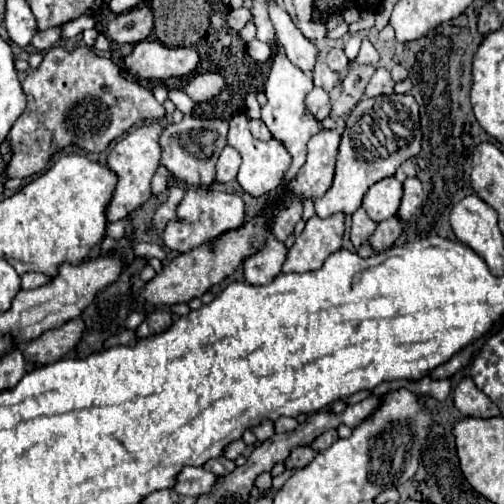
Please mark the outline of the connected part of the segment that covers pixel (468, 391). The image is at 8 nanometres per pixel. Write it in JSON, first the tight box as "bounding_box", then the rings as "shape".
{"bounding_box":[454,378,498,418],"shape":[[[464,378],[456,390],[454,390],[454,404],[464,416],[478,416],[478,418],[492,418],[498,416],[498,406],[484,394],[480,392],[472,378]]]}

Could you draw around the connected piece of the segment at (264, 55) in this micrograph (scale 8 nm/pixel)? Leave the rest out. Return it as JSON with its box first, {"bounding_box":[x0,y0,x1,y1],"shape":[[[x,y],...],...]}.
{"bounding_box":[248,40,270,60],"shape":[[[252,40],[248,44],[248,54],[254,58],[254,60],[268,60],[270,58],[270,48],[266,44],[262,44],[260,40]]]}

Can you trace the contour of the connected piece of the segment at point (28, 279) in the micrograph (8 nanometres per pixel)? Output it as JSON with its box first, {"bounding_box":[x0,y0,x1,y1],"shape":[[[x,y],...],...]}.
{"bounding_box":[22,272,52,290],"shape":[[[28,272],[28,274],[22,274],[22,288],[24,288],[24,290],[34,290],[34,288],[46,286],[50,280],[52,280],[52,278],[48,278],[46,274]]]}

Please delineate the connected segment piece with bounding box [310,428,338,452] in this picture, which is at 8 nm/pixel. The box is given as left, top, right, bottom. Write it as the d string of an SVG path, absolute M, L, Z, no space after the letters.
M332 428L332 430L328 430L328 432L324 432L322 436L318 436L310 446L316 450L316 452L322 452L322 450L326 450L326 448L330 448L334 442L338 440L338 432Z

